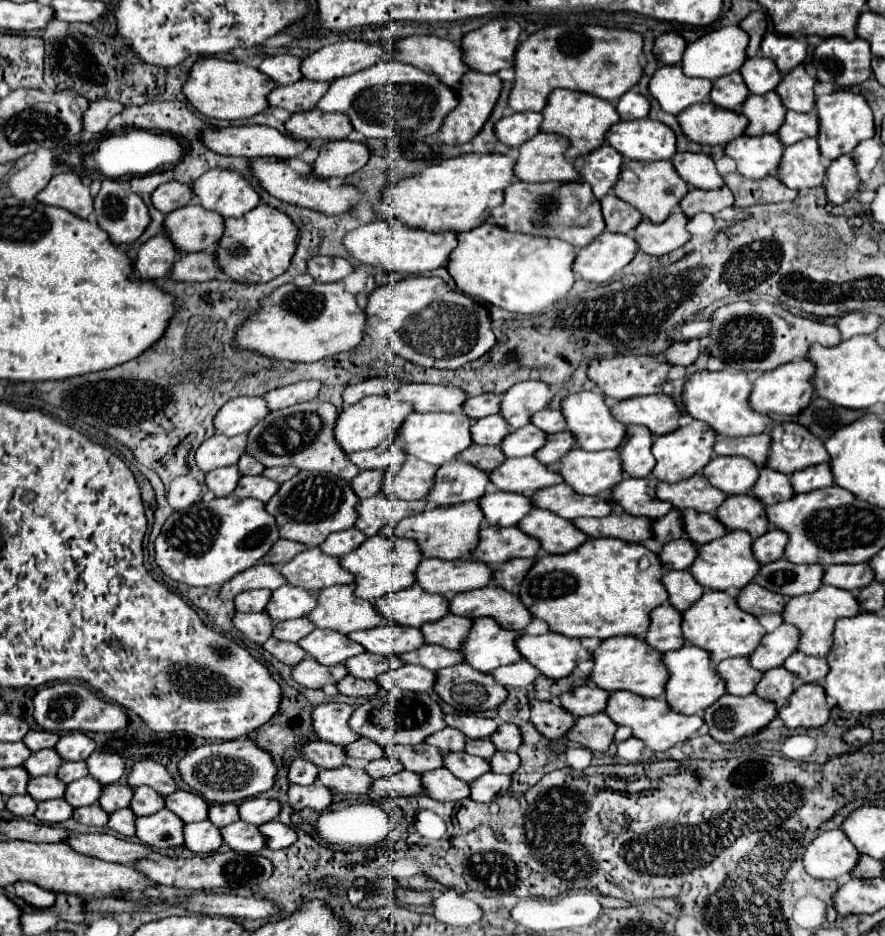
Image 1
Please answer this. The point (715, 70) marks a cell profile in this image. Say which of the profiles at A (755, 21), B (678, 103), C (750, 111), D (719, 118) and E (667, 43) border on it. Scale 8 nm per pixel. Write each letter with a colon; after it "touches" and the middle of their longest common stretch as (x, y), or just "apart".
A: touches (748, 39)
B: touches (693, 76)
C: apart
D: apart
E: touches (682, 53)

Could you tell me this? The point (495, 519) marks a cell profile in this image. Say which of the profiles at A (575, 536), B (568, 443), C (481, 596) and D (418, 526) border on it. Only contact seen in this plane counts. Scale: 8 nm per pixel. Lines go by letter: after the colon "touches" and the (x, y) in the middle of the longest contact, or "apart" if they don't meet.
A: touches (524, 515)
B: apart
C: apart
D: touches (481, 511)

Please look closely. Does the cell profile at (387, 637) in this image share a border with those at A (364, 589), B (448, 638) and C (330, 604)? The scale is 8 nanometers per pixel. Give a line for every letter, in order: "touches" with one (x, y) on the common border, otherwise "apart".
A: apart
B: touches (422, 635)
C: touches (365, 629)

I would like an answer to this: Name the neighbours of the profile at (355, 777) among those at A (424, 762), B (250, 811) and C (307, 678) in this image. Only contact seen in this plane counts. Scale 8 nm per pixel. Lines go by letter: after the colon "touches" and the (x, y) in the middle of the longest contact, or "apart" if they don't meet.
A: apart
B: apart
C: apart

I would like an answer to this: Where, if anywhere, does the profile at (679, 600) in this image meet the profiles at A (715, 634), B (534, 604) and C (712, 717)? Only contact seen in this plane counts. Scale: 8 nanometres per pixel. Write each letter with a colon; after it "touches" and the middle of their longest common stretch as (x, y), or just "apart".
A: touches (693, 603)
B: touches (664, 587)
C: apart

